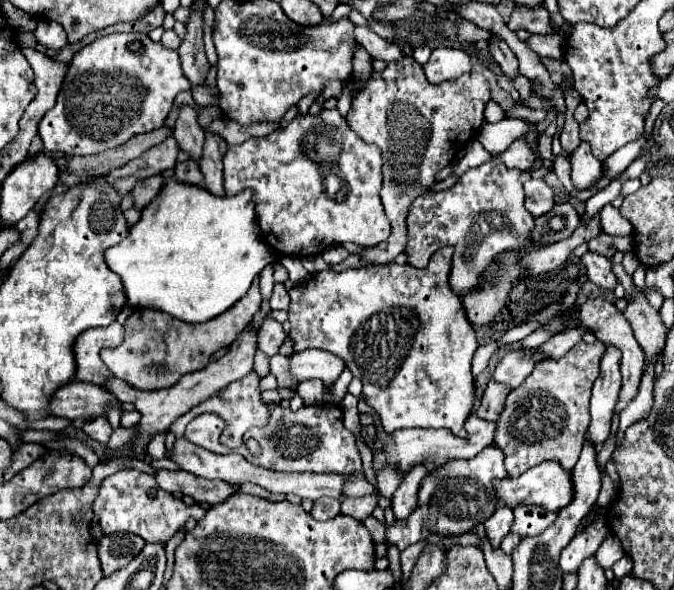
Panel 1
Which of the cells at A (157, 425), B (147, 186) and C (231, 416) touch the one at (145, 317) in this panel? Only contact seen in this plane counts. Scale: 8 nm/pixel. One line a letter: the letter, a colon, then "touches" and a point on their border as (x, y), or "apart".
A: touches (158, 388)
B: apart
C: apart

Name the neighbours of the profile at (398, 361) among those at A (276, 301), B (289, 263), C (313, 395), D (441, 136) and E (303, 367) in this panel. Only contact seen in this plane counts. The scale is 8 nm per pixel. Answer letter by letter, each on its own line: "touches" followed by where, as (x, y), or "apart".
A: touches (289, 301)
B: touches (302, 282)
C: apart
D: touches (381, 264)
E: touches (323, 350)

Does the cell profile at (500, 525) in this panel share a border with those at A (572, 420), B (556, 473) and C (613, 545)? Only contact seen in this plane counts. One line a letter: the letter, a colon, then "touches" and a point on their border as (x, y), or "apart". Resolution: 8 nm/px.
A: apart
B: touches (505, 506)
C: apart

